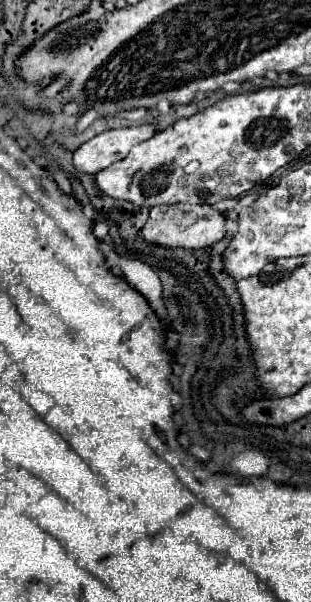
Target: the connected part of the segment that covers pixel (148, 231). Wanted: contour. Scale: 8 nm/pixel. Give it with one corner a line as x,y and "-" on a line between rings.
177,203
177,205
157,205
151,209
149,221
141,231
143,239
167,245
167,247
185,247
185,249
203,249
211,247
227,235
227,219
225,213
215,211
209,205
191,205
191,203

